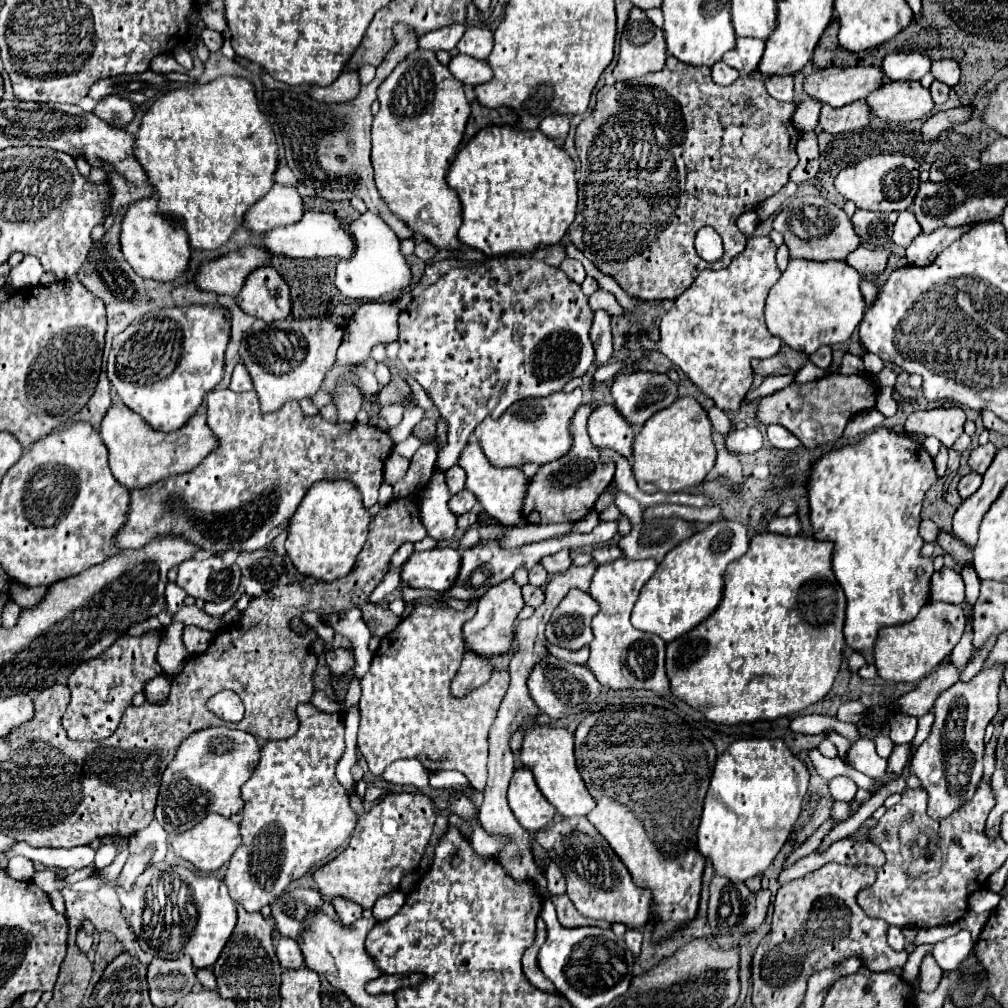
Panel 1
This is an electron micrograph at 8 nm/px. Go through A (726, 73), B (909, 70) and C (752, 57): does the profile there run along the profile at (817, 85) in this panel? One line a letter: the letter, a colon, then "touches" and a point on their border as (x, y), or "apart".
A: apart
B: touches (882, 72)
C: apart

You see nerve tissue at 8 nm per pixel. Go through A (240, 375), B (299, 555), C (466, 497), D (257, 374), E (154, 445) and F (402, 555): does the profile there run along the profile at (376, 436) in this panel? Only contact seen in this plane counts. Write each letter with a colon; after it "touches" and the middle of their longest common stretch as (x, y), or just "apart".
A: touches (239, 392)
B: touches (329, 479)
C: apart
D: touches (272, 411)
E: touches (195, 466)
F: apart

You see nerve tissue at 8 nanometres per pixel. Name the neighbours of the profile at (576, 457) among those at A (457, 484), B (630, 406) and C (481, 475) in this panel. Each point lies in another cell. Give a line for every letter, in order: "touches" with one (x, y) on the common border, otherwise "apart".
A: apart
B: apart
C: touches (523, 503)

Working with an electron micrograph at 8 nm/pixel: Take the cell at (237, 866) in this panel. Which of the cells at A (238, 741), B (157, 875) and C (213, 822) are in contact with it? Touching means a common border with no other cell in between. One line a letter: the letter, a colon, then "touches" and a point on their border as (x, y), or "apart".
A: touches (248, 779)
B: touches (228, 891)
C: touches (238, 847)

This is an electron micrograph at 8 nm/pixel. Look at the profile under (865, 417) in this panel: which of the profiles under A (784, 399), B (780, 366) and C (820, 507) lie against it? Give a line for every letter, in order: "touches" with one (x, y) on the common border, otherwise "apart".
A: touches (855, 415)
B: apart
C: touches (871, 430)

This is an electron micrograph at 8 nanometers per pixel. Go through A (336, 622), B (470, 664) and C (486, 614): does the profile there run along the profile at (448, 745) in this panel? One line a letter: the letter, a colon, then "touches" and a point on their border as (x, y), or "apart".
A: touches (369, 667)
B: touches (455, 676)
C: touches (465, 624)

